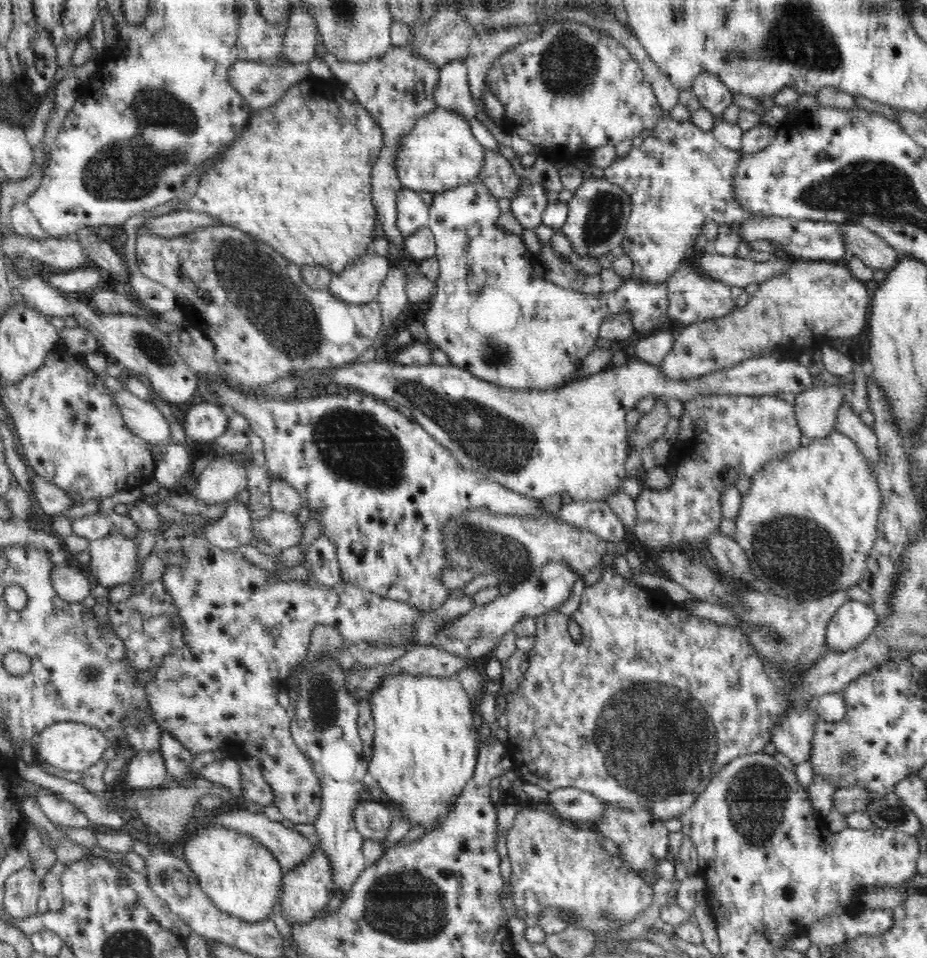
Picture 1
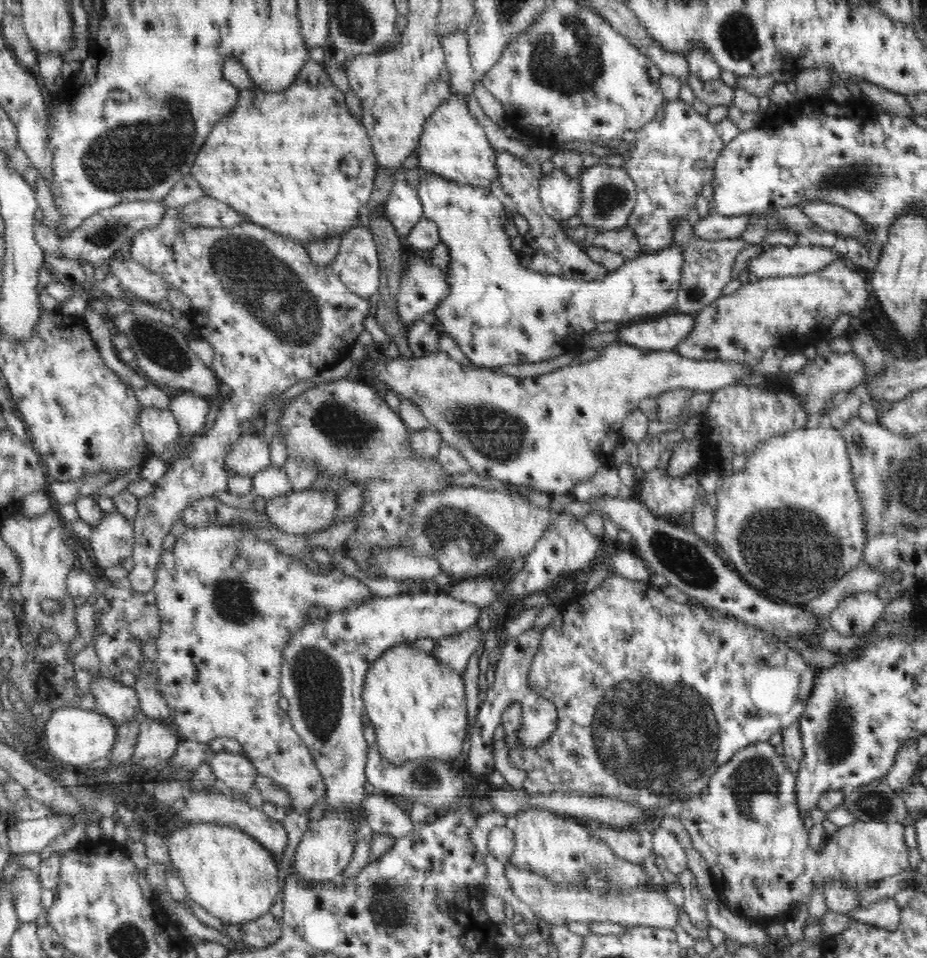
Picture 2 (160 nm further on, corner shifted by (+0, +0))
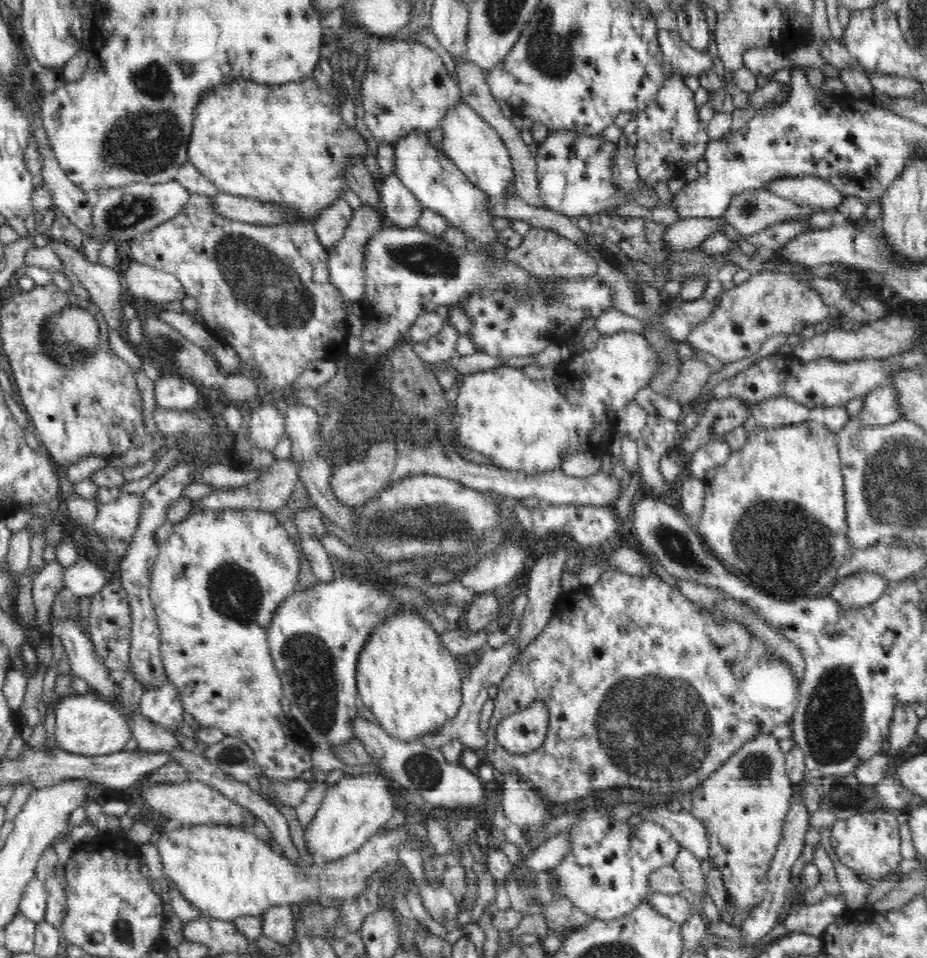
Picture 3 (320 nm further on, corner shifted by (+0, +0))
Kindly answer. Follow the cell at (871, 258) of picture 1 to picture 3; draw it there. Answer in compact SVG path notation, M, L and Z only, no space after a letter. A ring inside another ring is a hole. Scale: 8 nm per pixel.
M806 175L804 177L776 177L767 184L767 188L782 198L792 200L799 205L808 205L811 212L822 209L836 209L840 206L843 196L830 182Z

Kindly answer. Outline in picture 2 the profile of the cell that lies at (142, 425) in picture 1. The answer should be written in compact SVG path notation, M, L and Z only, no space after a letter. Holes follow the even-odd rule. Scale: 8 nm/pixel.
M146 407L138 414L138 426L154 456L164 452L170 442L179 438L179 426L170 409Z

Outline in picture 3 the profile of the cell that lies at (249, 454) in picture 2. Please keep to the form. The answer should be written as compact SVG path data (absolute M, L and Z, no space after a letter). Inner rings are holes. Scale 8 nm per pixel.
M273 400L252 406L249 432L256 446L273 452L285 432L284 413L280 413Z

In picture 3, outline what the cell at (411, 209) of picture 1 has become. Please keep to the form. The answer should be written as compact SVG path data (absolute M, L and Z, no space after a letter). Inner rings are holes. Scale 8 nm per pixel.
M386 175L378 189L386 222L404 228L416 225L424 205L396 175Z

